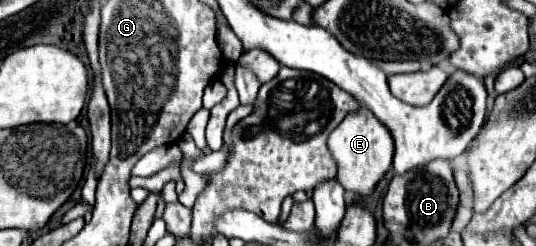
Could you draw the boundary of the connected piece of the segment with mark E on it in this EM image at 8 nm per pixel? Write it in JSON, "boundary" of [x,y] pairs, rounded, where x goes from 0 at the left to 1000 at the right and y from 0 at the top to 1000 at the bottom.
{"boundary":[[[668,423],[668,447],[653,455],[631,520],[619,528],[612,561],[612,602],[631,667],[627,732],[642,756],[642,772],[664,780],[668,797],[687,797],[705,732],[724,699],[731,675],[735,634],[735,569],[724,520],[694,472],[694,447],[679,423]]]}

